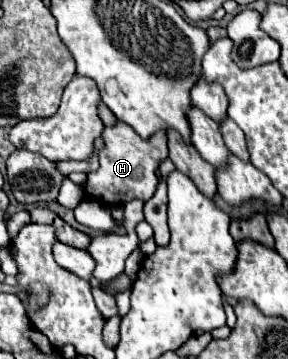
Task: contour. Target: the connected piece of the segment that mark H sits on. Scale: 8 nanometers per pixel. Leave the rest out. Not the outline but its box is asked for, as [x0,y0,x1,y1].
[82,121,168,205]

